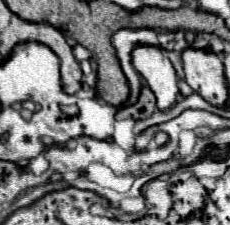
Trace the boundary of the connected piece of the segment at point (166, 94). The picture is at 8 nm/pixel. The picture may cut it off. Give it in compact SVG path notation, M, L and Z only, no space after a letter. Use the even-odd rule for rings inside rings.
M138 46L132 52L132 62L138 74L146 80L148 88L154 92L158 110L168 110L174 106L180 96L178 76L164 52L154 46Z

